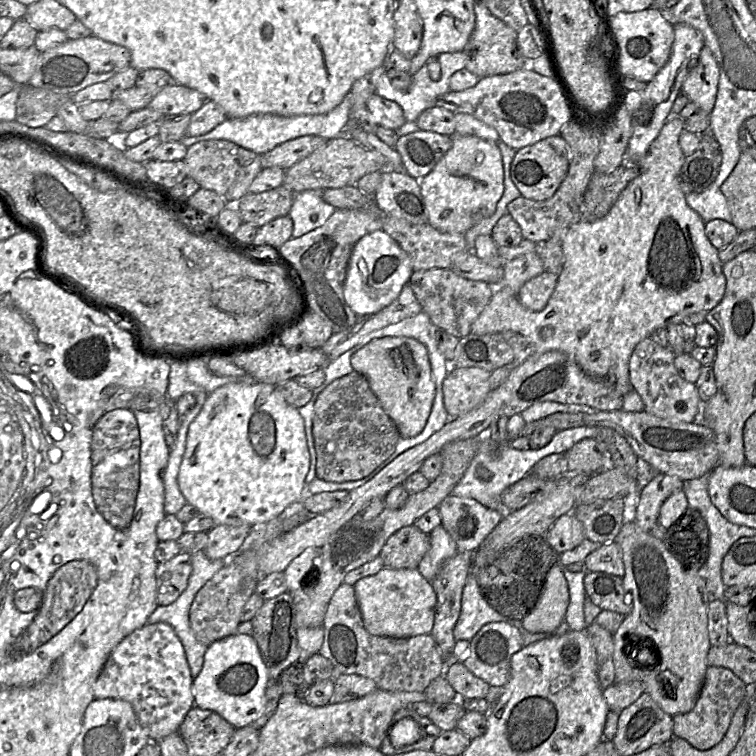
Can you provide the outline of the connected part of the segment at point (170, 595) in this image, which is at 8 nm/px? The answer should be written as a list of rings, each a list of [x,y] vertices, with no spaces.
[[[182,552],[170,560],[158,563],[156,570],[156,600],[160,606],[175,602],[188,585],[192,572],[191,554]]]

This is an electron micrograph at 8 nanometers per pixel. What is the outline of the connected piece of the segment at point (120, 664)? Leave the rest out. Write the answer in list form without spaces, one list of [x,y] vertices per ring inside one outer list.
[[[159,622],[133,631],[115,647],[94,684],[93,695],[96,699],[113,698],[129,702],[149,741],[158,742],[178,732],[186,714],[194,706],[193,680],[181,640],[169,624]]]

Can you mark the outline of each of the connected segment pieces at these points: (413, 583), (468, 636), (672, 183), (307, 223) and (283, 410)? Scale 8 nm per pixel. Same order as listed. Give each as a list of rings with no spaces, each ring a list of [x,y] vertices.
[[[384,567],[375,575],[361,578],[353,587],[364,627],[370,634],[391,638],[431,634],[437,597],[431,582],[417,569]]]
[[[470,573],[462,593],[460,615],[453,630],[454,638],[456,641],[470,641],[484,625],[492,622],[505,622],[516,627],[521,633],[524,647],[544,639],[560,637],[571,631],[566,621],[549,633],[527,631],[522,621],[504,617],[489,606],[481,595],[476,578]]]
[[[670,112],[658,136],[651,143],[646,154],[638,160],[638,176],[634,178],[621,192],[608,214],[594,222],[576,220],[563,233],[563,268],[558,276],[555,290],[542,311],[532,311],[527,309],[521,304],[518,296],[509,288],[497,286],[490,302],[471,325],[471,333],[485,335],[512,331],[521,334],[530,341],[535,353],[543,353],[550,350],[561,351],[575,361],[587,375],[608,382],[614,386],[621,395],[627,394],[632,389],[629,379],[629,359],[636,345],[643,339],[650,337],[651,333],[657,329],[666,329],[666,327],[671,324],[681,324],[682,320],[692,313],[701,311],[709,312],[721,302],[726,290],[726,279],[722,272],[723,264],[718,257],[718,250],[709,241],[705,233],[704,221],[700,215],[687,204],[685,195],[679,185],[680,171],[685,161],[685,155],[679,145],[679,136],[683,130],[683,123],[679,114]]]
[[[323,190],[295,193],[289,216],[293,221],[291,238],[299,238],[322,226],[337,210],[322,198]]]
[[[241,380],[208,394],[201,411],[189,425],[178,486],[186,502],[210,517],[215,525],[264,525],[303,499],[309,463],[304,421],[298,409],[287,404],[274,385]]]

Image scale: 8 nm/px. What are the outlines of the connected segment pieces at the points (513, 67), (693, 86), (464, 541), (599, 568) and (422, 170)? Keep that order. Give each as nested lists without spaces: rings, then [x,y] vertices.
[[[475,1],[474,13],[475,27],[463,49],[463,53],[466,55],[465,68],[482,78],[514,72],[525,67],[527,59],[520,52],[517,31],[494,16],[482,1]]]
[[[704,46],[696,65],[689,71],[682,84],[681,93],[710,114],[716,101],[719,75],[719,67],[712,51]]]
[[[454,494],[438,506],[441,526],[449,533],[461,552],[474,553],[502,521],[504,515],[475,499]]]
[[[616,541],[602,544],[586,557],[584,563],[587,572],[604,572],[622,578],[625,575],[622,549]]]
[[[417,130],[400,136],[394,148],[401,156],[403,170],[420,180],[451,148],[452,140],[452,136]]]

